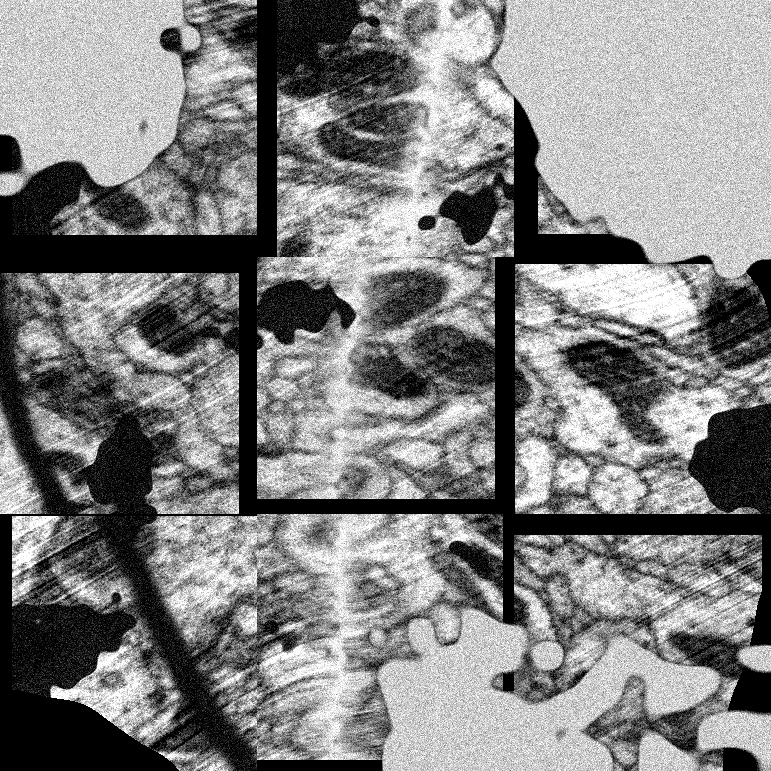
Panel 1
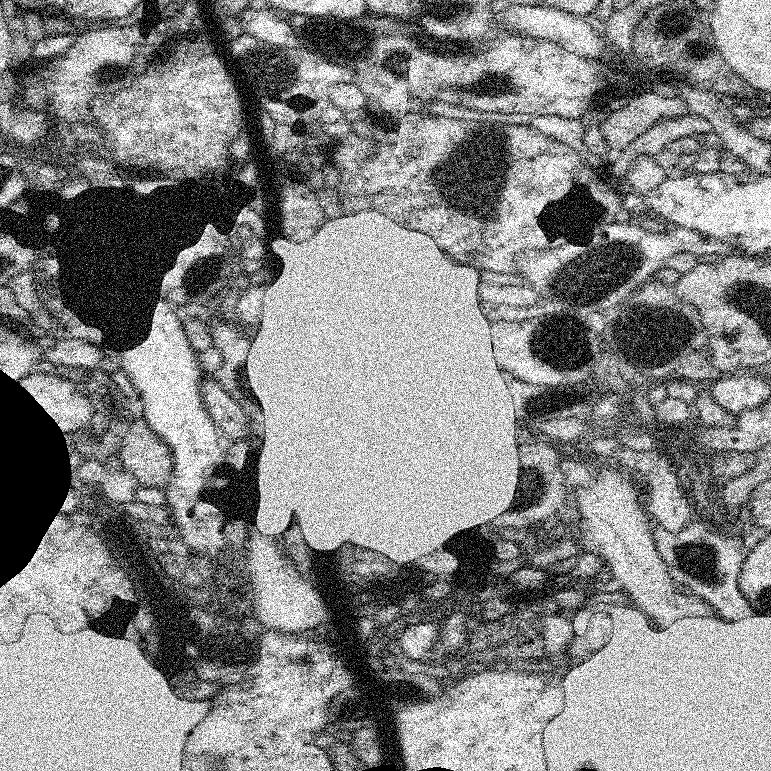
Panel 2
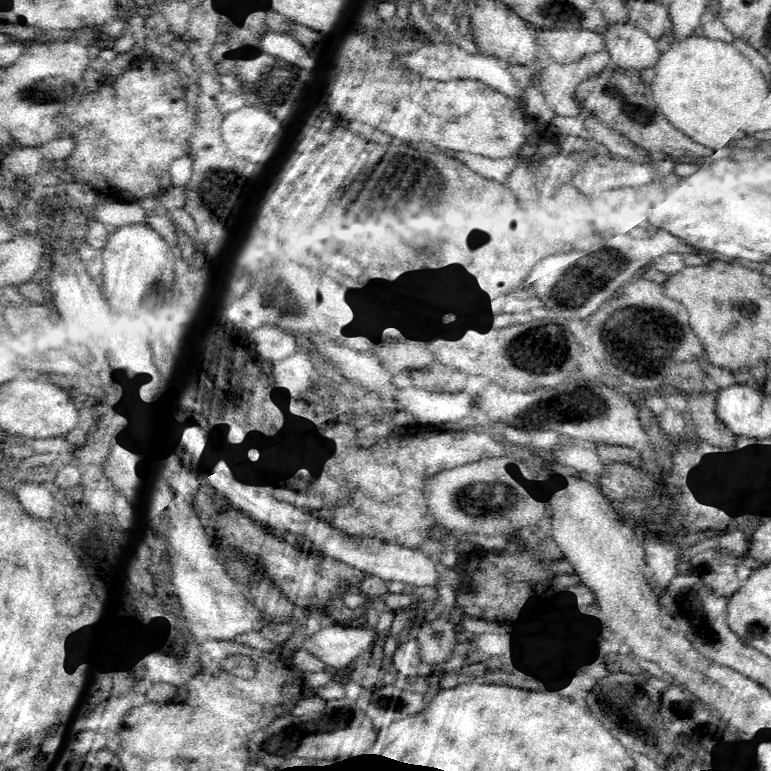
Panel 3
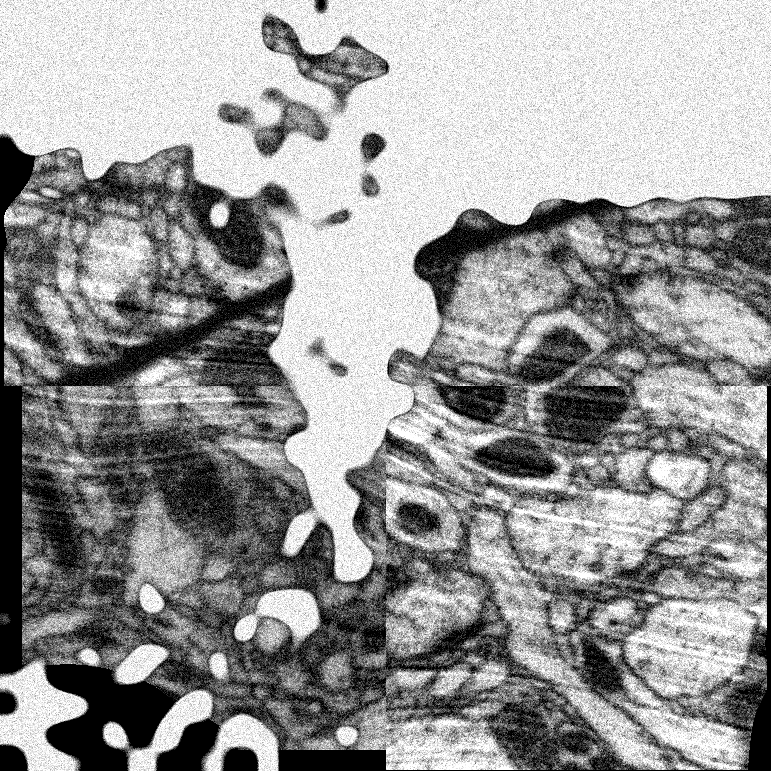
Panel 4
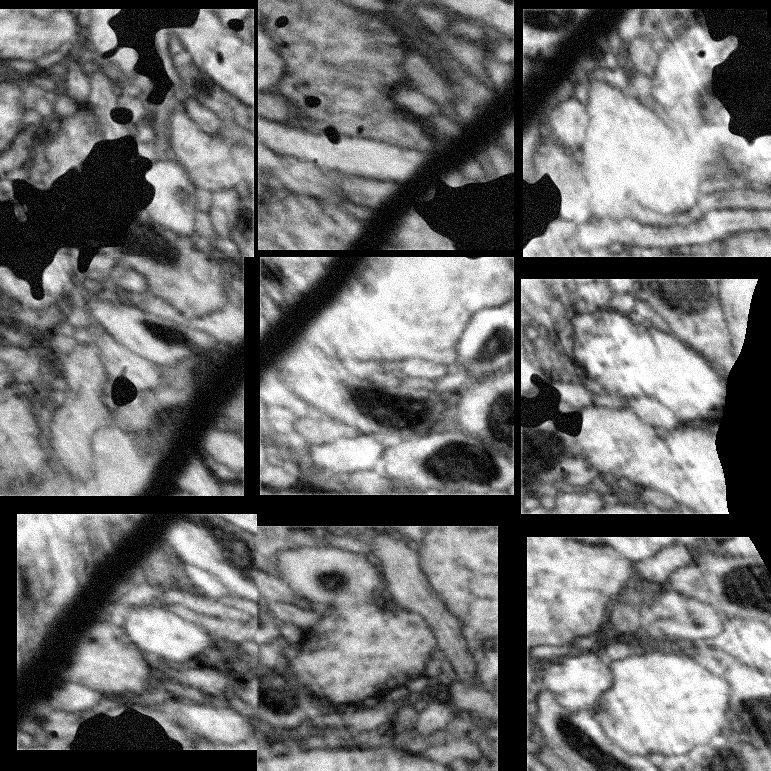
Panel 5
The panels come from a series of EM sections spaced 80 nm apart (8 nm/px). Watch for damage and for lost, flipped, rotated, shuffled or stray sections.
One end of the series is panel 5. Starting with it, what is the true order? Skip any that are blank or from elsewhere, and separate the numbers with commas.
5, 4, 3, 2, 1

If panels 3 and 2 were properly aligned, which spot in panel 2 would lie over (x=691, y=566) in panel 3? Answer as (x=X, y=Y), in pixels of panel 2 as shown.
(x=698, y=528)

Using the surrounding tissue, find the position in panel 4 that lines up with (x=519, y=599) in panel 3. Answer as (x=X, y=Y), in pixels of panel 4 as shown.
(x=435, y=630)

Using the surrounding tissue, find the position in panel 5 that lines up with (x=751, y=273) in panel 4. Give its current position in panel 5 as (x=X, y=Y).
(x=673, y=311)

